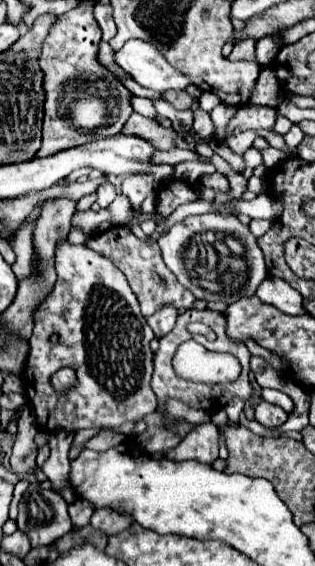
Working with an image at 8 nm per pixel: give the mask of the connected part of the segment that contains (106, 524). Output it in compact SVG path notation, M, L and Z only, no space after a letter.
M101 507L93 513L93 519L91 519L91 525L105 531L107 535L117 535L121 533L123 529L127 529L129 525L133 523L133 519L129 515L123 515L111 507Z

